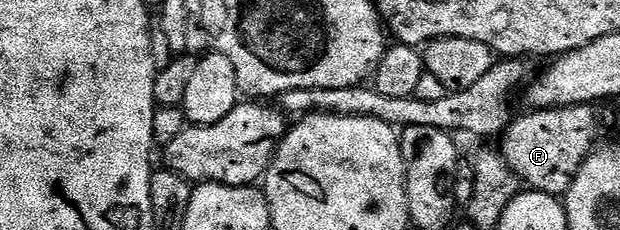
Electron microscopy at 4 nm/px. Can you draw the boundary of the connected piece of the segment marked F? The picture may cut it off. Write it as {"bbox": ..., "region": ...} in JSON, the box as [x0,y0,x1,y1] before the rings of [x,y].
{"bbox":[501,105,599,195],"region":[[[594,105],[567,106],[561,110],[527,112],[524,118],[516,117],[501,135],[501,153],[520,183],[543,194],[566,195],[583,162],[596,149],[599,114],[595,110],[598,109]]]}

